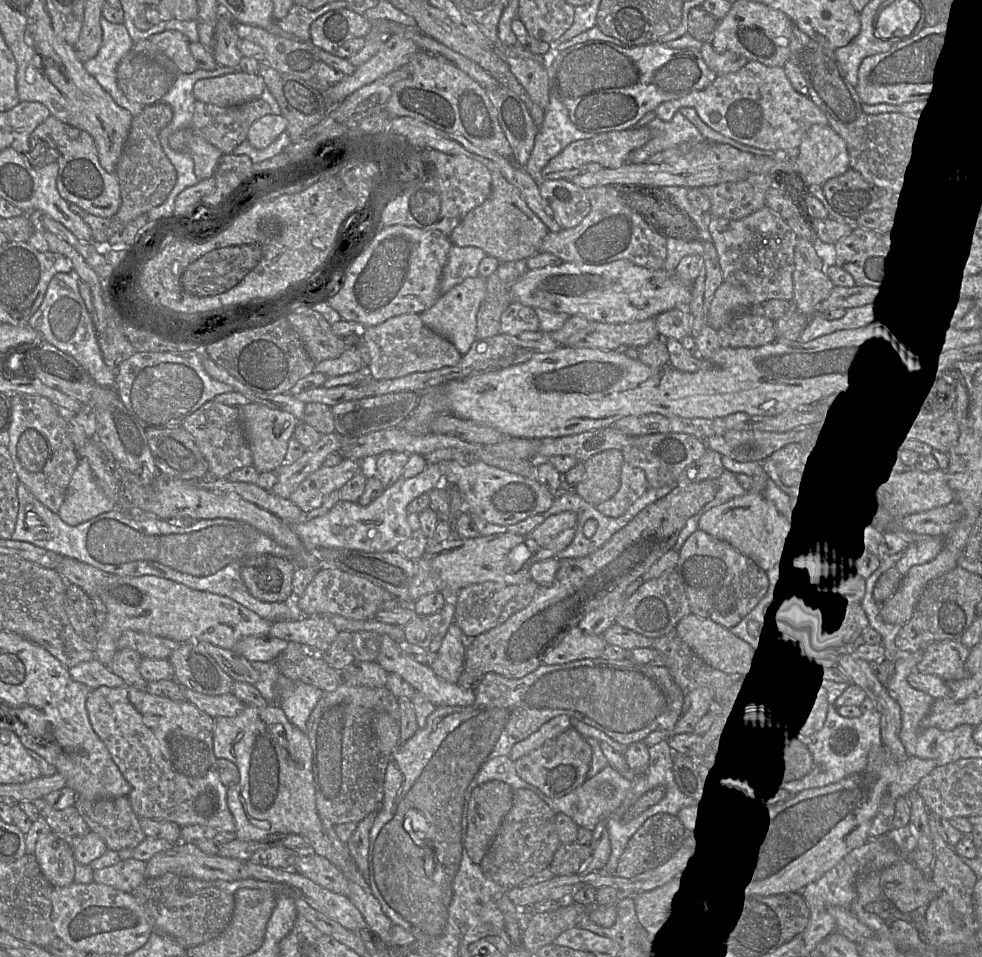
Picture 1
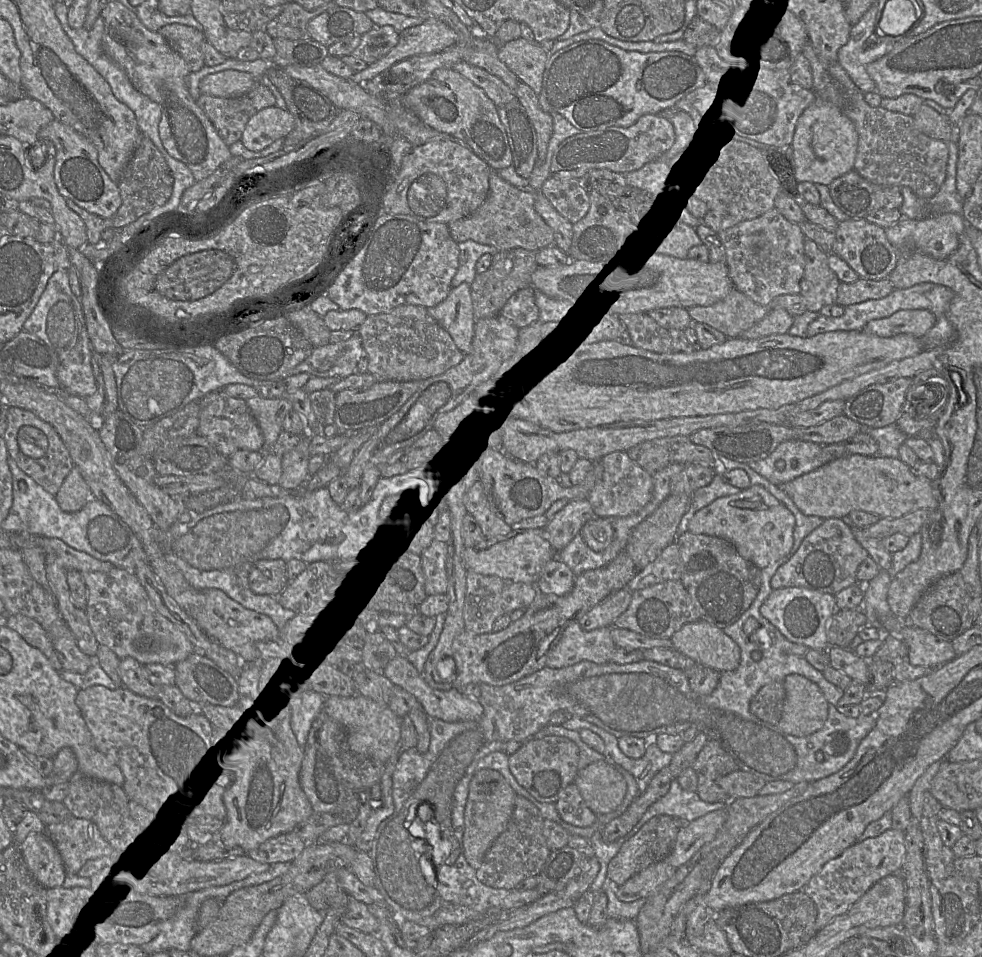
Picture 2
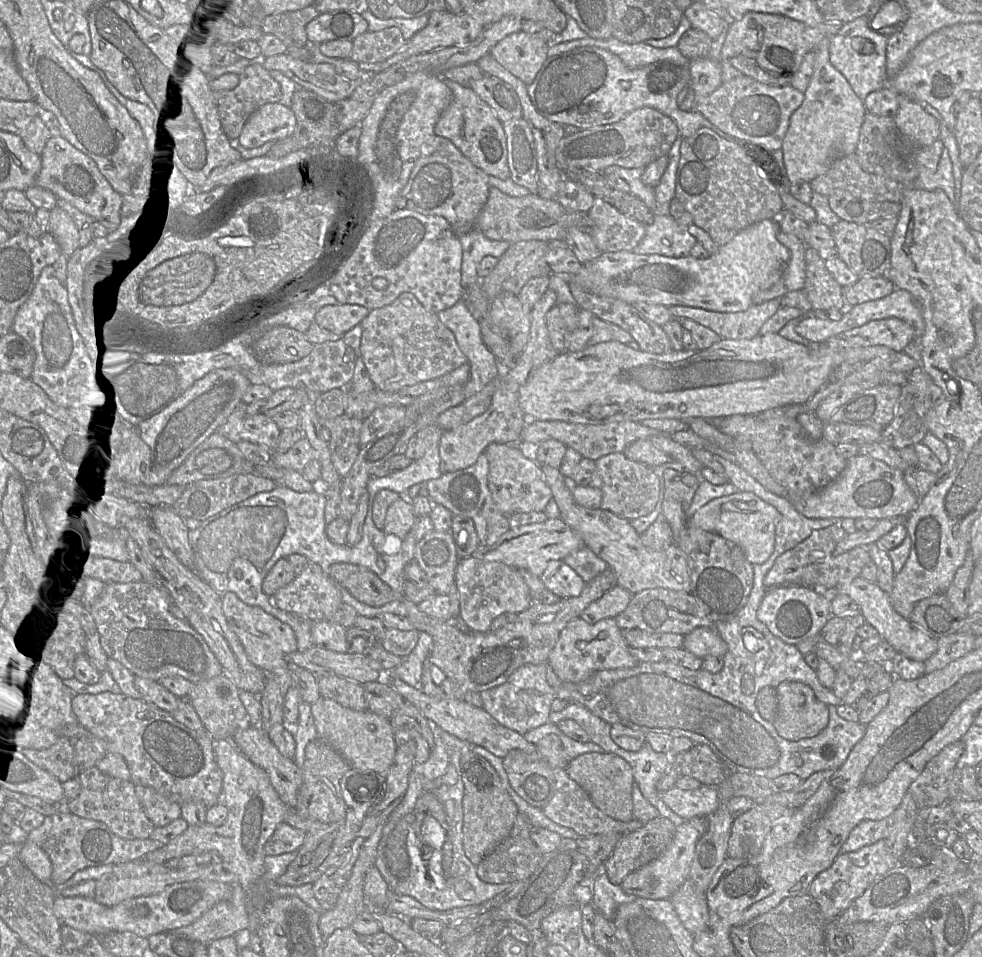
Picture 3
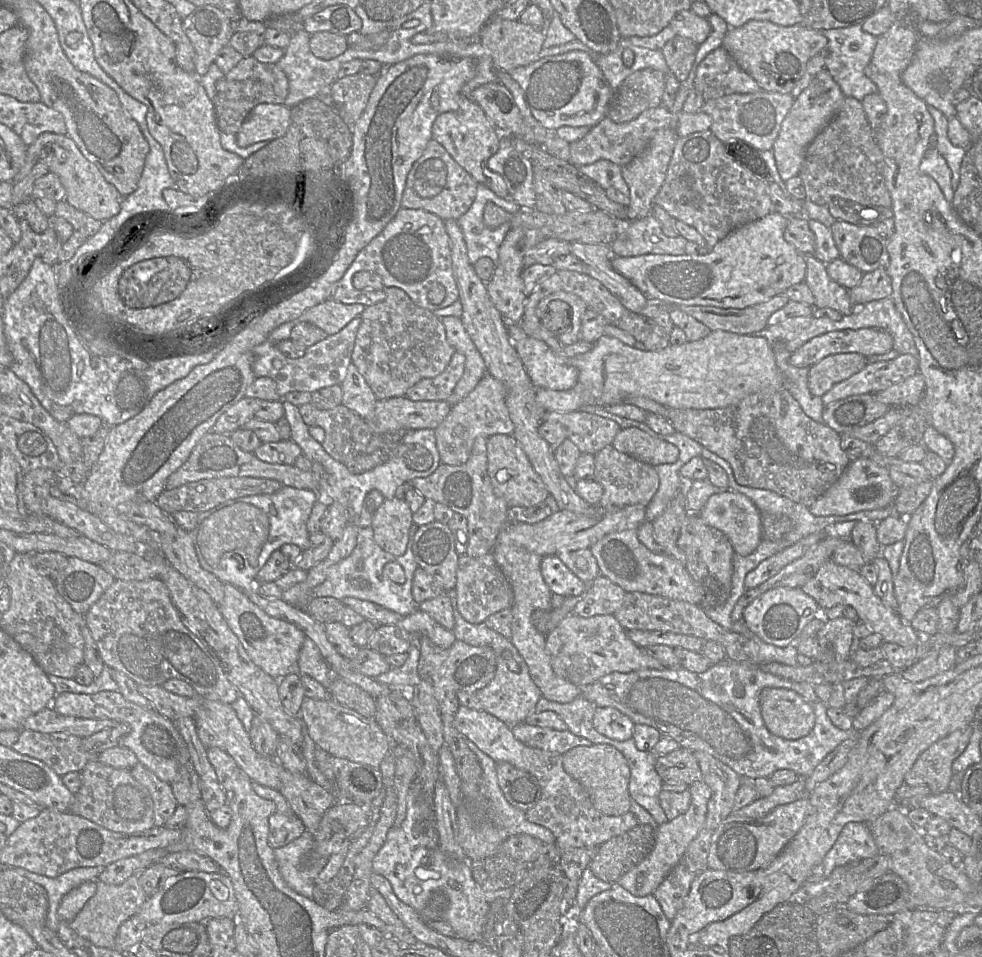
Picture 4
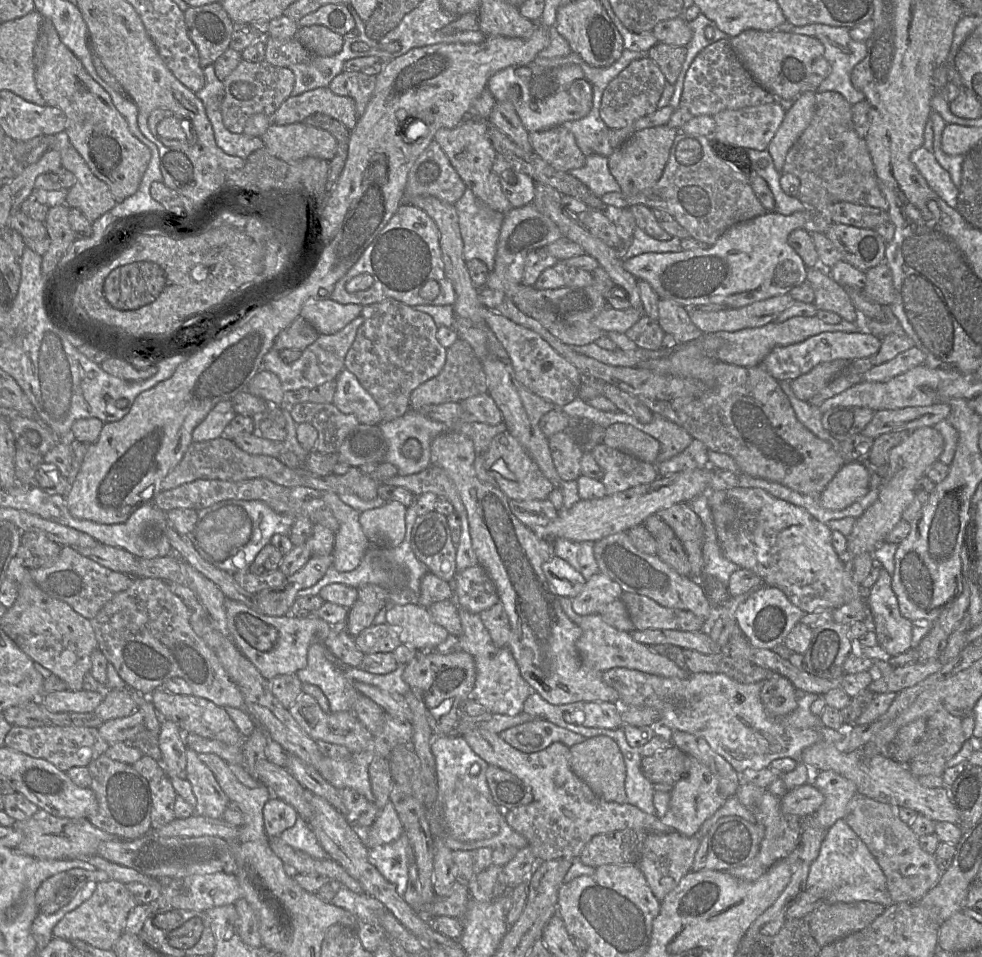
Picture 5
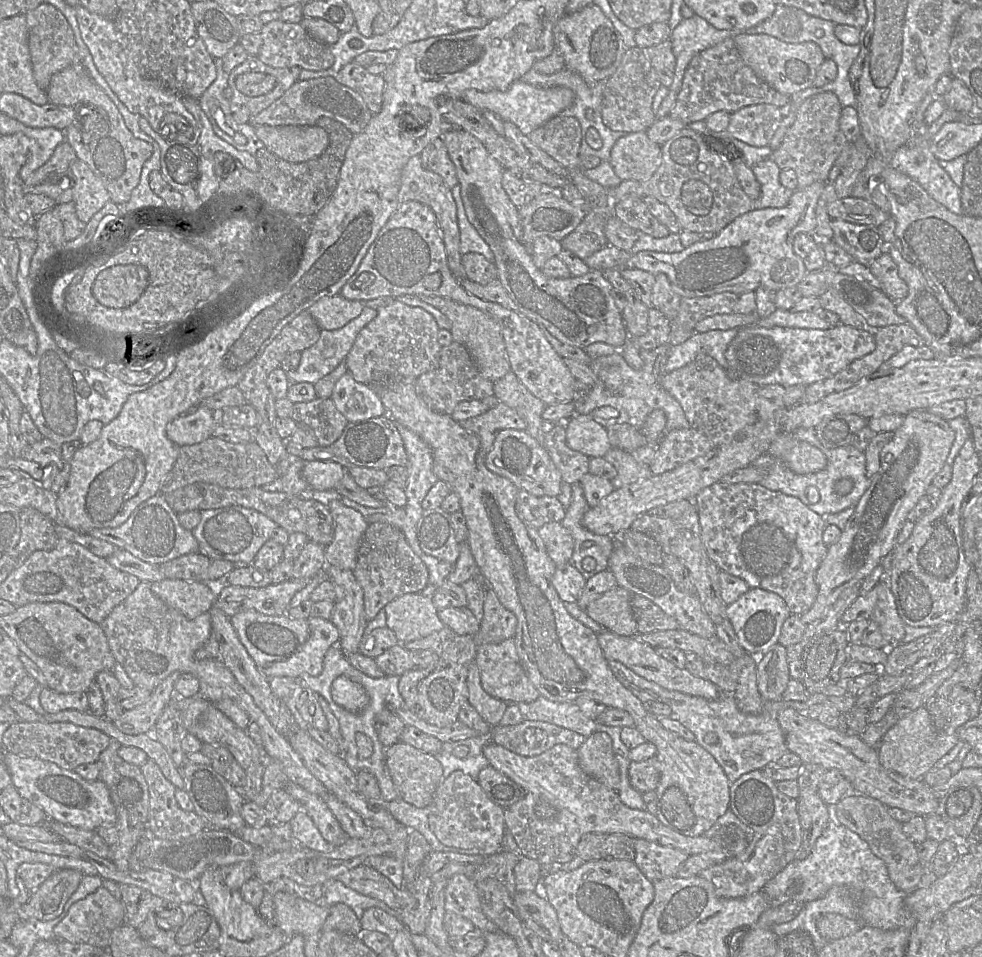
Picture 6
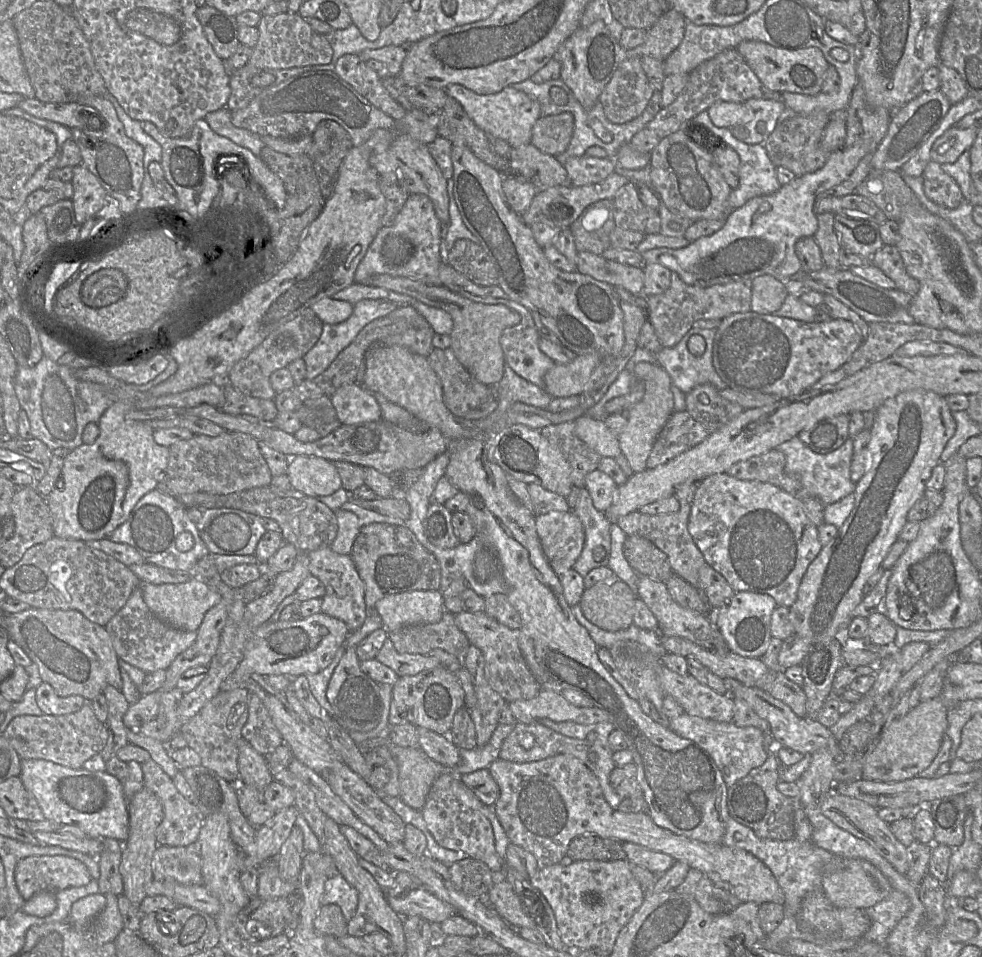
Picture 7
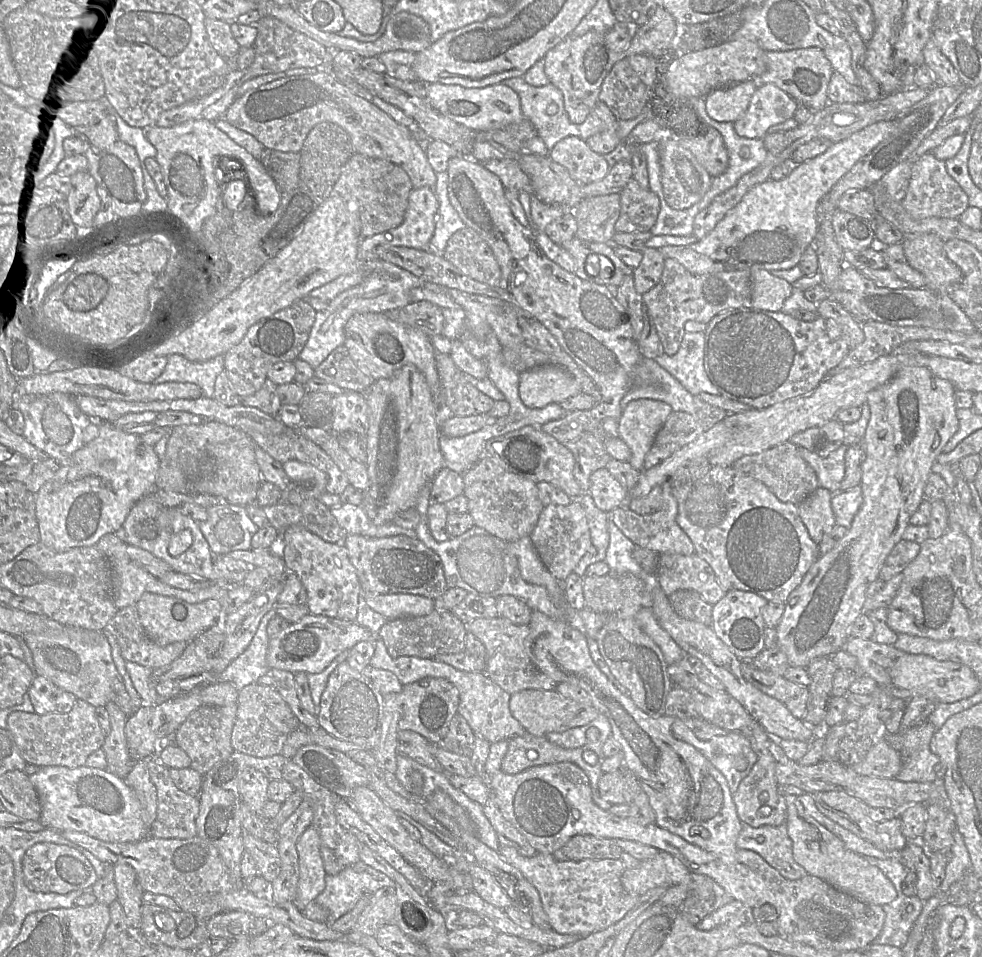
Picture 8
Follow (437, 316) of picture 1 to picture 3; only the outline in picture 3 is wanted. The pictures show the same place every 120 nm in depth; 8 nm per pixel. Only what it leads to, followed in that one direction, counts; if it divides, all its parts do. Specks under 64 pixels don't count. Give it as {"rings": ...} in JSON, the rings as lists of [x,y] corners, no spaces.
{"rings":[[[464,299],[437,313],[440,321],[454,334],[457,345],[467,357],[470,372],[464,385],[466,398],[477,394],[498,376],[498,363],[482,340],[479,321]]]}

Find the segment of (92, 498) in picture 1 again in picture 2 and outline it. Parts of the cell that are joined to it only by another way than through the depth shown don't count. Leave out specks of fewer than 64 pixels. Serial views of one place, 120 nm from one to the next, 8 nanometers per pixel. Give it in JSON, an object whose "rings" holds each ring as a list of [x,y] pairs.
{"rings":[[[74,466],[64,479],[55,498],[61,510],[71,513],[81,510],[93,497],[80,470]]]}

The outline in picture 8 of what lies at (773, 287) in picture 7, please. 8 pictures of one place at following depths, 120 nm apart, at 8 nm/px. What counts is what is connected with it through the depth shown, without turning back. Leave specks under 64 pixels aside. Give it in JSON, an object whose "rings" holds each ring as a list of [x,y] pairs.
{"rings":[[[764,269],[751,271],[751,281],[754,308],[782,311],[784,301],[792,294],[793,286],[790,283]]]}

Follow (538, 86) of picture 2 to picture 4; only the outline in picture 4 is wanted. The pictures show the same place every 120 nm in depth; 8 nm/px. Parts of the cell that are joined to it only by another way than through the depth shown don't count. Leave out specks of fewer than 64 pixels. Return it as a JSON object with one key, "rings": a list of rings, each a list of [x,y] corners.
{"rings":[[[493,17],[480,30],[478,40],[489,50],[496,68],[509,72],[540,59],[545,33],[519,20]]]}

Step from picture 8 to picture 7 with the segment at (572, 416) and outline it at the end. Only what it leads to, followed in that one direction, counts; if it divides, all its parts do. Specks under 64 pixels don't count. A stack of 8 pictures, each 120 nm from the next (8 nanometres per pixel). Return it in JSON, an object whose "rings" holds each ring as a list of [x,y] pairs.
{"rings":[[[574,421],[550,425],[542,428],[540,432],[570,464],[573,486],[585,488],[586,475],[598,469],[602,456],[576,436]]]}

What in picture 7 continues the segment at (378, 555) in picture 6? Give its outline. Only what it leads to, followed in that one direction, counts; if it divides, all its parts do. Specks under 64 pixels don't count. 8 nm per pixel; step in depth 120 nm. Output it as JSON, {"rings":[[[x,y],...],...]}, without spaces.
{"rings":[[[386,523],[363,526],[355,538],[350,556],[364,583],[368,609],[374,609],[377,601],[389,595],[440,589],[441,569],[437,559],[405,526]]]}

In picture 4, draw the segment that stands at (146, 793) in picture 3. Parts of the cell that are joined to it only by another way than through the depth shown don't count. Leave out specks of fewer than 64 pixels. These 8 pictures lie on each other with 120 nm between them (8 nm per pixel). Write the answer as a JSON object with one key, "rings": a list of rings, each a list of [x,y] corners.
{"rings":[[[140,762],[133,766],[130,772],[135,780],[148,789],[154,804],[154,827],[162,827],[178,805],[171,785],[160,780]]]}

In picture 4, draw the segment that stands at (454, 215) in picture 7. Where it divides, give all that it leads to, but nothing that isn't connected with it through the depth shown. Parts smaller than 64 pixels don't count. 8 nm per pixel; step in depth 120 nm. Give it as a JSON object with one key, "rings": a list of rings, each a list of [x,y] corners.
{"rings":[[[477,185],[476,196],[471,207],[457,220],[465,239],[469,262],[473,266],[482,257],[488,257],[497,264],[499,248],[511,229],[508,222],[496,228],[489,228],[484,224],[483,212],[488,202],[493,202],[509,213],[516,213],[521,209],[514,200],[501,198],[486,186]]]}

